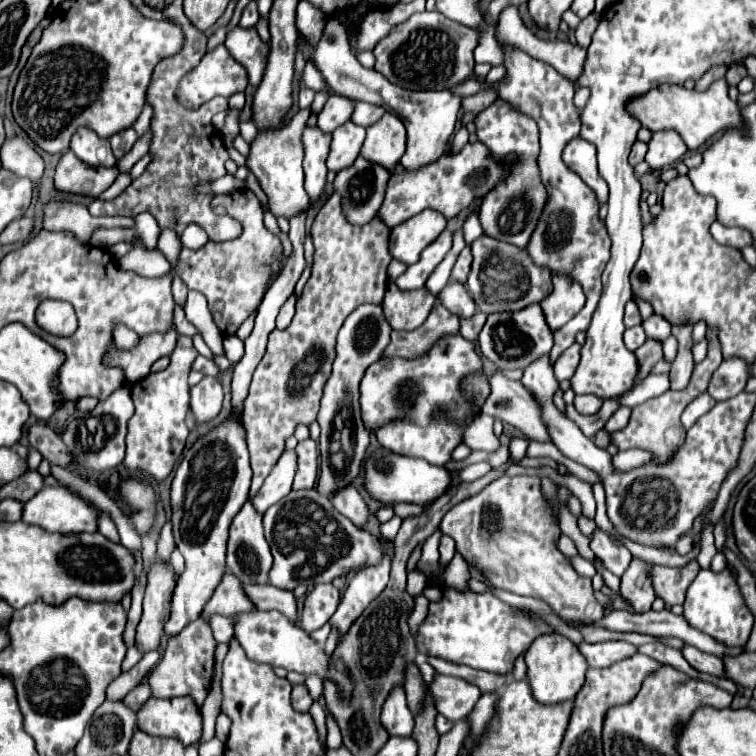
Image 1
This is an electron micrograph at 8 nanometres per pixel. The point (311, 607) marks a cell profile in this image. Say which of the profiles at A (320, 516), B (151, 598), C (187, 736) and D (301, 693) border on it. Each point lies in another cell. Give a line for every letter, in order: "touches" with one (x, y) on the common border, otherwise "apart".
A: touches (320, 583)
B: apart
C: apart
D: apart

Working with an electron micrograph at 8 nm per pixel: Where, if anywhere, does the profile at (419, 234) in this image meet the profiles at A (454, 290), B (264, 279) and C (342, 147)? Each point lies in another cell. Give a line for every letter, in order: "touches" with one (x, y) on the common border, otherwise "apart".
A: apart
B: apart
C: apart

